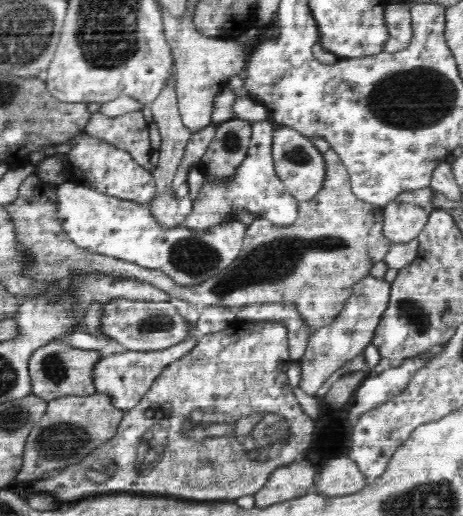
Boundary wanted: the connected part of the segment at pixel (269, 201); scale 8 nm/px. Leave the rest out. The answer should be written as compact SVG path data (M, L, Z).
M269 118L251 123L251 143L242 164L228 180L205 180L199 197L192 201L192 212L182 222L182 226L197 231L207 230L224 219L231 220L230 216L238 210L246 210L256 217L265 218L274 226L288 226L296 222L298 201L286 190L275 171L272 144L277 127Z

